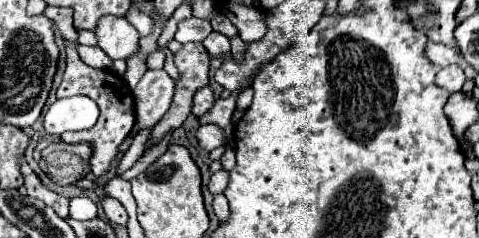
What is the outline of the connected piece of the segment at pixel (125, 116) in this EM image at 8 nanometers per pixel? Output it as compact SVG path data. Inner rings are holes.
M66 43L64 47L66 51L66 71L62 77L62 85L58 87L58 97L66 97L66 95L86 95L90 99L94 99L100 107L100 119L94 125L94 129L90 131L78 131L78 133L64 133L60 135L62 141L66 143L74 143L74 141L90 141L94 145L94 157L90 159L92 165L92 173L100 179L102 175L106 175L112 169L112 161L118 155L118 147L120 143L130 135L132 127L134 127L134 99L130 89L126 87L126 83L116 77L112 71L100 71L94 67L88 67L86 63L80 61L78 53L76 53L76 45L74 43Z

